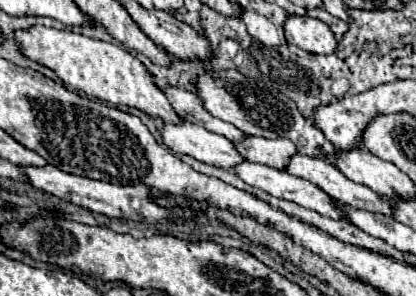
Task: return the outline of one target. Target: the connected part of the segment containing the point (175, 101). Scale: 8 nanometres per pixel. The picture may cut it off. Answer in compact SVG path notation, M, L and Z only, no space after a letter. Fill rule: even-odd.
M168 87L168 89L162 89L162 91L170 99L170 103L174 105L176 113L180 117L184 117L186 121L190 121L194 125L202 125L204 129L208 129L212 133L218 133L218 135L224 135L230 141L242 141L246 137L246 133L242 133L234 125L212 117L204 109L202 99L196 93L190 93L190 91L184 91L184 89L178 89L178 87Z

